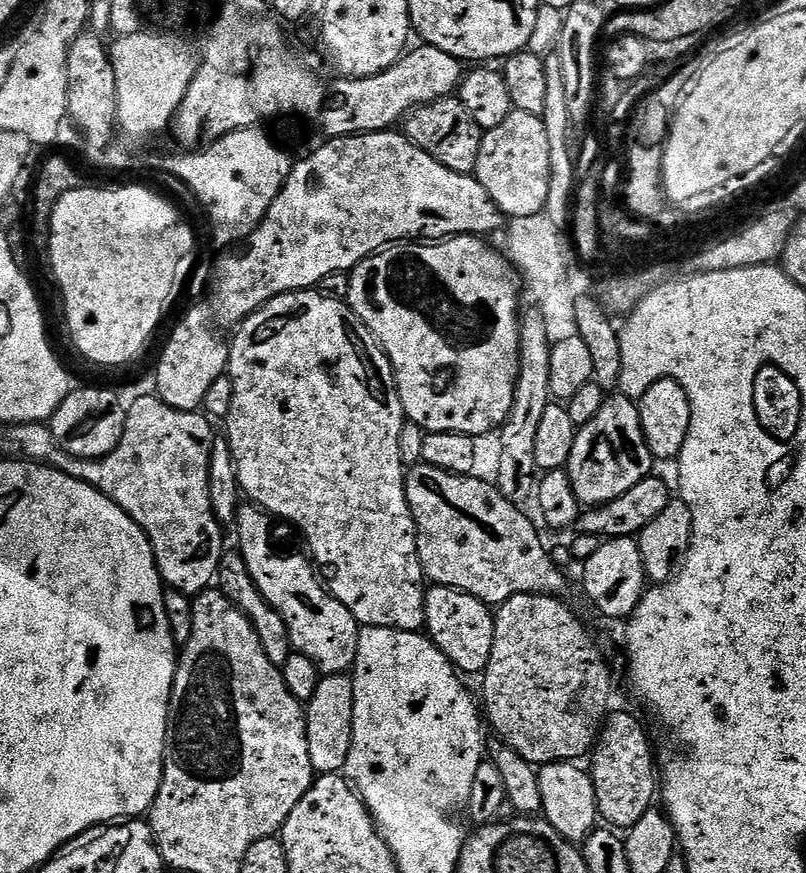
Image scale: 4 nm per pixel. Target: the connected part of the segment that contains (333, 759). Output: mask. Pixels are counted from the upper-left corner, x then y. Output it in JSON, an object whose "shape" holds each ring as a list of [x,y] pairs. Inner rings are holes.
{"shape":[[[351,675],[324,676],[314,690],[314,698],[306,702],[306,742],[310,750],[312,771],[316,774],[340,774],[352,745],[354,718],[354,686]]]}

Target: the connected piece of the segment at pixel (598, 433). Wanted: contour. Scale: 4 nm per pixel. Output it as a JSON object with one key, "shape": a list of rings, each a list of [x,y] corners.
{"shape":[[[609,395],[602,402],[602,410],[598,410],[590,422],[579,425],[574,438],[574,450],[566,465],[574,494],[584,506],[610,502],[626,494],[630,486],[638,486],[642,478],[654,472],[654,457],[646,446],[637,401],[628,396],[616,395]]]}

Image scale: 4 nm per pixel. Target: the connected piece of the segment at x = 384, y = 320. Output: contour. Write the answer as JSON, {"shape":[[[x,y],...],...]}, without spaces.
{"shape":[[[467,234],[449,236],[435,242],[397,242],[389,247],[381,248],[373,256],[367,256],[358,267],[352,269],[348,276],[346,303],[352,313],[371,330],[372,335],[380,344],[380,349],[388,355],[388,360],[392,364],[392,372],[396,375],[396,389],[404,407],[405,417],[419,428],[423,428],[425,433],[457,432],[460,435],[480,438],[487,432],[495,433],[510,414],[510,406],[514,406],[516,375],[520,365],[521,322],[518,312],[516,316],[516,280],[512,277],[513,269],[509,261],[501,253],[500,257],[487,244],[488,242],[487,239]]]}

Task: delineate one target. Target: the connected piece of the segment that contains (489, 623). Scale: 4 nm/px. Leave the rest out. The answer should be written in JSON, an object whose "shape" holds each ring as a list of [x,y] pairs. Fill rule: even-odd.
{"shape":[[[429,587],[424,593],[424,628],[437,650],[461,673],[483,673],[490,662],[496,621],[493,609],[476,596],[456,588]]]}

